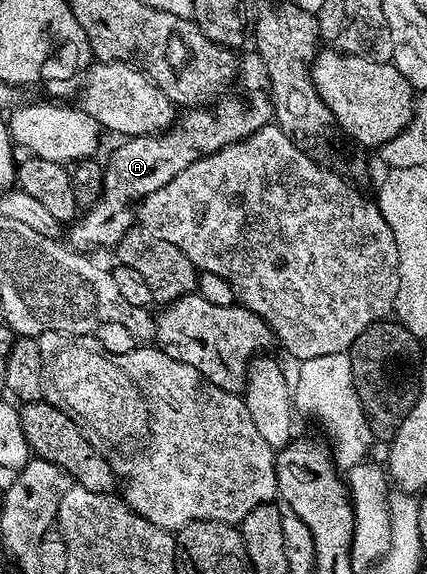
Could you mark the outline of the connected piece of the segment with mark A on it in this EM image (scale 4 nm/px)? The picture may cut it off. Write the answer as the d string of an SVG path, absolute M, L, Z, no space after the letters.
M250 53L238 60L238 83L239 95L228 94L220 98L219 107L193 107L184 110L173 126L162 133L124 138L123 144L105 160L103 191L99 201L82 212L83 219L81 215L70 224L70 246L80 253L90 252L90 247L114 248L128 229L136 226L137 215L133 208L139 200L149 193L157 193L161 185L169 185L169 181L173 181L173 177L177 177L177 173L181 173L181 169L193 161L217 153L268 126L273 119L271 85L268 70L259 55Z

